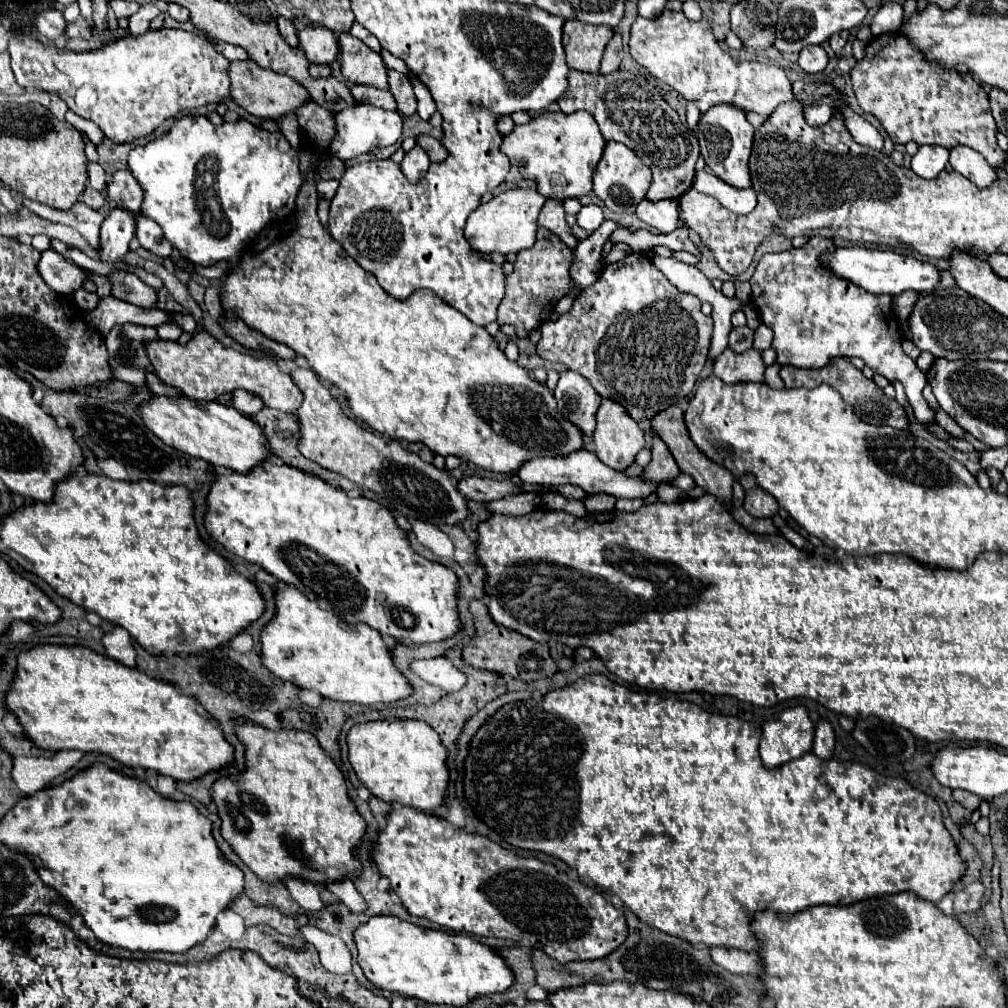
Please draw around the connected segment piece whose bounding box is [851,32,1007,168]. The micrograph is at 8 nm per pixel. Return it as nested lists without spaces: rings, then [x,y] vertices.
[[[889,32],[871,38],[867,42],[863,60],[857,62],[855,68],[851,70],[851,82],[855,98],[863,108],[863,112],[873,114],[883,124],[883,128],[887,130],[889,138],[895,144],[907,144],[909,140],[915,140],[919,146],[933,144],[943,146],[947,150],[961,144],[983,154],[989,166],[993,168],[999,168],[1001,164],[1007,162],[1007,152],[1003,152],[997,146],[997,126],[989,112],[989,100],[983,86],[977,80],[973,80],[971,74],[959,74],[955,70],[931,70],[931,66],[923,62],[919,50],[911,50],[909,42],[903,40],[903,36]]]

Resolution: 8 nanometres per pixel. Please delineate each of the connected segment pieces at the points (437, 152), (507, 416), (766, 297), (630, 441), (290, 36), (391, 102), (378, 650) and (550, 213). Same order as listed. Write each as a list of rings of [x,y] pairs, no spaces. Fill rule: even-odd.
[[[421,134],[421,136],[417,136],[415,140],[417,140],[417,144],[427,152],[427,156],[431,158],[431,162],[439,162],[441,158],[447,156],[447,150],[443,150],[443,146],[441,146],[441,142],[439,142],[437,138],[431,138],[431,136]]]
[[[309,102],[309,106],[303,106],[299,108],[297,112],[297,118],[299,118],[299,126],[307,132],[309,140],[313,142],[311,150],[301,150],[299,152],[299,168],[301,168],[301,176],[303,176],[303,184],[301,184],[301,190],[297,194],[297,200],[295,200],[295,208],[297,208],[297,226],[293,230],[293,234],[285,236],[285,238],[279,238],[275,240],[271,246],[267,246],[263,252],[259,254],[241,254],[237,264],[233,264],[227,272],[227,276],[223,278],[223,284],[221,284],[221,306],[223,310],[229,314],[229,316],[235,316],[239,320],[243,320],[247,326],[251,326],[253,330],[257,332],[263,332],[265,336],[281,342],[281,344],[287,344],[289,348],[293,348],[299,356],[307,358],[311,370],[315,370],[321,378],[327,378],[335,388],[343,390],[345,398],[347,398],[347,404],[353,412],[353,416],[357,420],[363,420],[365,424],[369,424],[373,430],[381,432],[381,434],[387,434],[391,438],[407,438],[409,442],[423,442],[425,446],[429,446],[433,452],[441,454],[441,456],[457,456],[465,462],[473,462],[485,470],[493,470],[493,472],[517,472],[517,468],[531,460],[531,458],[541,458],[541,456],[557,456],[559,454],[569,454],[573,450],[579,450],[581,444],[583,444],[583,436],[579,434],[579,430],[575,430],[575,426],[571,426],[567,420],[563,420],[563,416],[557,416],[555,420],[555,398],[553,394],[537,384],[533,378],[529,378],[529,374],[519,368],[515,362],[507,362],[505,354],[497,348],[495,340],[487,334],[485,328],[481,326],[475,326],[469,318],[465,318],[461,312],[457,312],[455,308],[447,306],[445,302],[441,302],[435,294],[427,292],[427,290],[417,290],[409,300],[395,300],[391,298],[377,282],[377,278],[373,274],[369,274],[367,270],[363,270],[351,256],[347,256],[347,252],[343,250],[343,246],[339,246],[339,242],[329,234],[329,230],[319,222],[319,216],[317,216],[317,202],[319,202],[319,192],[317,192],[317,184],[321,180],[319,176],[319,162],[323,158],[325,152],[329,152],[329,146],[331,146],[331,140],[335,138],[335,114],[337,112],[331,112],[331,110],[325,110],[323,106],[319,106],[317,102]]]
[[[811,236],[801,248],[765,254],[759,260],[749,280],[751,302],[757,306],[763,324],[775,334],[773,348],[777,352],[777,362],[795,368],[823,368],[831,358],[857,356],[875,374],[905,386],[905,394],[920,423],[935,423],[934,412],[921,396],[921,390],[927,384],[925,374],[907,354],[903,354],[903,336],[899,320],[893,314],[893,298],[889,294],[871,294],[861,286],[831,274],[831,270],[823,266],[821,256],[835,248],[833,240]]]
[[[609,398],[601,400],[595,420],[595,454],[613,470],[625,470],[633,464],[635,454],[645,446],[643,430],[627,414],[627,410],[619,406],[619,402]]]
[[[283,16],[277,18],[277,26],[279,26],[279,34],[283,36],[283,40],[289,44],[289,46],[297,46],[297,36],[295,36],[295,24],[293,20],[287,20]]]
[[[351,86],[351,94],[357,104],[367,102],[367,104],[383,108],[383,110],[397,110],[397,102],[391,92],[377,90],[373,86]]]
[[[277,582],[275,584],[275,604],[277,612],[267,628],[261,632],[261,664],[277,678],[293,682],[299,688],[315,690],[323,698],[337,702],[355,702],[355,704],[377,704],[377,702],[395,702],[411,694],[411,686],[405,676],[393,666],[391,652],[383,644],[381,634],[367,624],[347,624],[335,614],[321,610],[317,602],[305,598],[295,586]]]
[[[559,200],[545,202],[545,206],[539,212],[539,226],[557,234],[569,248],[575,248],[579,244],[579,240],[575,238],[575,234],[569,228],[569,224],[565,222],[565,210],[563,210],[563,204]]]

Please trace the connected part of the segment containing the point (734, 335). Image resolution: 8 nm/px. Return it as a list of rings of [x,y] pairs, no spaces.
[[[749,326],[733,328],[731,334],[729,334],[729,348],[735,354],[743,354],[743,352],[753,348],[753,336],[755,336],[755,332]]]

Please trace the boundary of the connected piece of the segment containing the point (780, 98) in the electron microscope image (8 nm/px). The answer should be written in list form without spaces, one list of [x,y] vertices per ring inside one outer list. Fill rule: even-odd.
[[[665,10],[663,16],[659,16],[657,20],[645,20],[645,18],[637,18],[631,26],[631,56],[635,62],[639,62],[643,68],[647,68],[647,72],[663,82],[667,82],[671,88],[675,88],[677,92],[681,92],[687,100],[697,100],[697,106],[701,112],[707,112],[711,106],[727,102],[727,104],[737,104],[737,108],[741,110],[753,110],[757,114],[771,114],[781,102],[793,100],[793,92],[791,92],[791,82],[787,80],[785,72],[779,66],[773,64],[763,64],[763,62],[735,62],[729,54],[725,54],[715,36],[709,30],[709,22],[701,20],[701,22],[689,22],[683,12],[673,12],[673,10]]]

